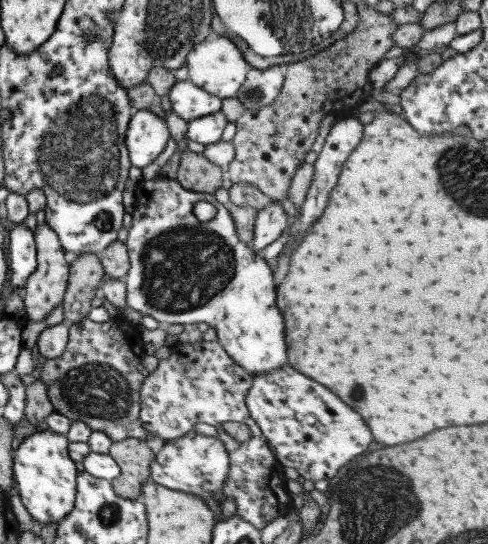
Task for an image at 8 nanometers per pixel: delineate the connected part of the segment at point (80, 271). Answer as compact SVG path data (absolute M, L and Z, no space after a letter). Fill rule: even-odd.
M91 253L70 259L67 293L62 302L64 323L81 323L91 312L91 302L97 296L104 273L100 258Z

